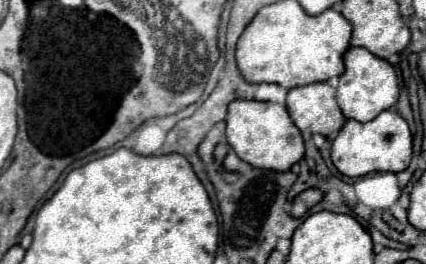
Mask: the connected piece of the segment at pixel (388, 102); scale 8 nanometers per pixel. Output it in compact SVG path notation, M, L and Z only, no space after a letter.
M348 48L344 54L344 64L346 64L346 70L340 76L340 82L336 88L336 100L346 118L358 120L358 122L370 122L380 112L394 108L394 104L398 102L400 88L398 88L396 72L390 66L390 62L376 58L364 48Z

